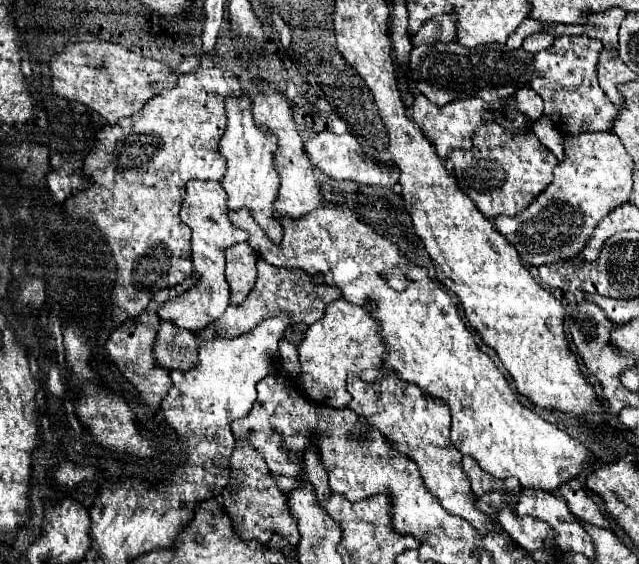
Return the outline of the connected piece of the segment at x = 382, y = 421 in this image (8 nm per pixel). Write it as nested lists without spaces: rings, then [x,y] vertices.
[[[350,374],[348,392],[352,394],[348,408],[362,416],[372,428],[378,428],[386,438],[390,438],[396,450],[416,460],[428,490],[432,490],[446,512],[466,518],[480,534],[502,530],[496,522],[490,520],[490,516],[486,516],[482,510],[476,510],[474,506],[470,480],[462,470],[462,454],[450,442],[450,414],[442,402],[428,398],[424,392],[420,392],[418,386],[404,382],[394,374],[376,382],[364,382],[360,376]]]

